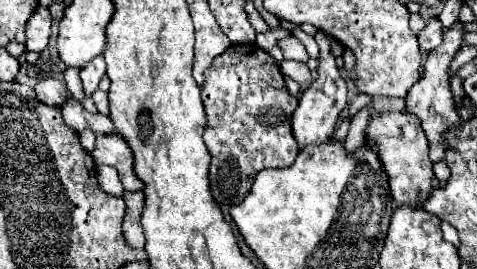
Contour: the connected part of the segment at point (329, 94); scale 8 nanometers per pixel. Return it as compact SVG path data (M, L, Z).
M318 31L314 35L318 47L320 47L320 57L318 57L318 77L304 89L302 97L300 97L300 103L298 103L298 109L294 111L292 115L292 131L294 131L294 137L300 145L300 149L304 149L306 145L310 143L324 143L328 141L332 135L334 135L334 127L336 127L336 121L340 117L340 111L346 107L346 81L342 79L338 67L336 67L336 59L334 55L330 53L330 37L322 31Z

